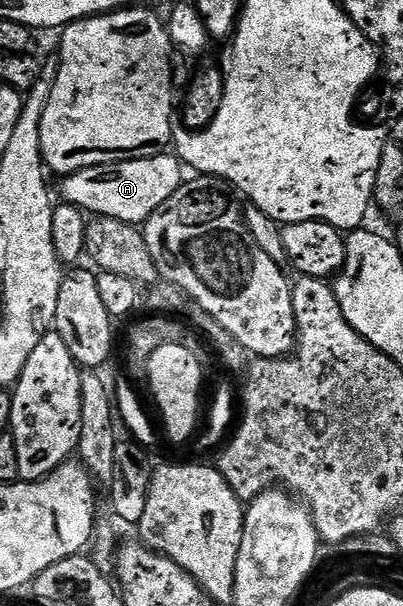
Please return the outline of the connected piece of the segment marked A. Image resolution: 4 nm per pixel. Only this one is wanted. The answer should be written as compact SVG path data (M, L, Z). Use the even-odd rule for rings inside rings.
M172 153L155 155L149 159L104 163L100 167L87 167L81 171L75 171L72 175L63 176L61 183L64 184L60 187L59 198L70 205L81 207L85 213L92 217L104 216L133 225L143 225L185 182L186 176L184 176L183 170L185 171L185 168L182 166L181 160Z

